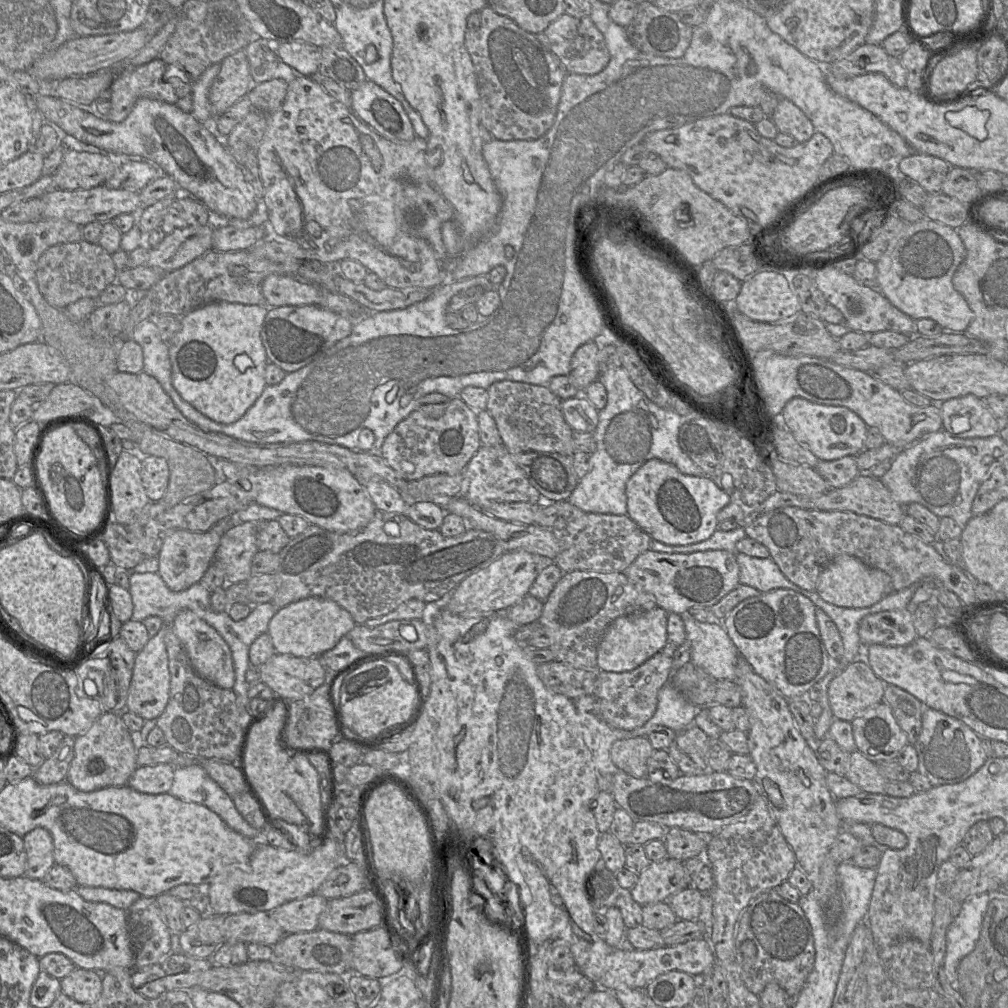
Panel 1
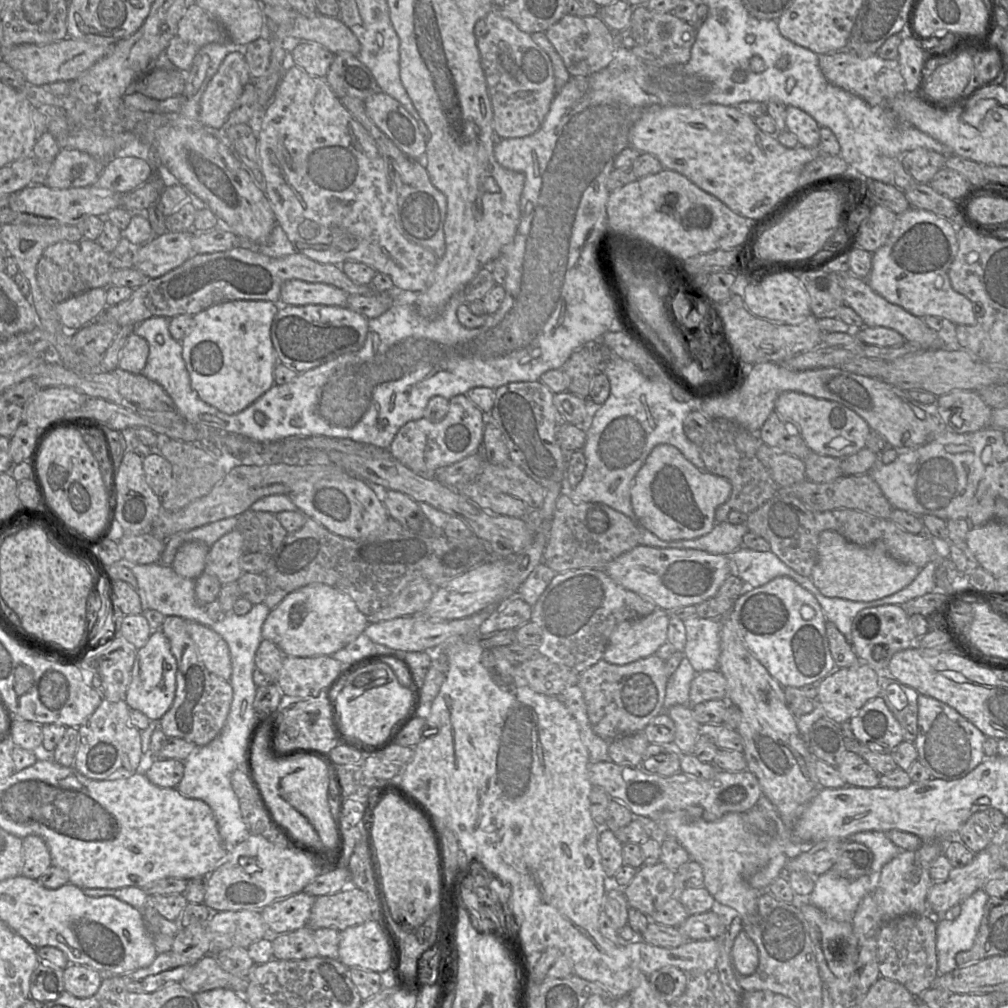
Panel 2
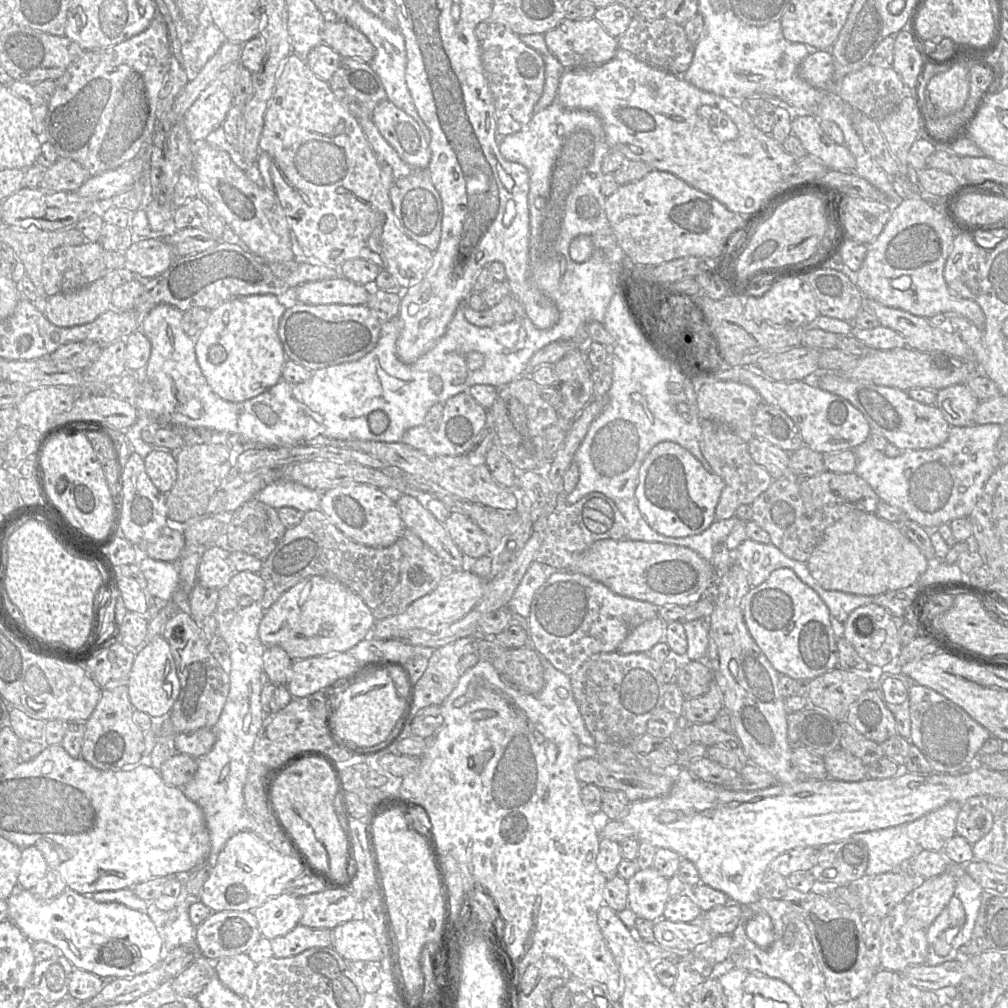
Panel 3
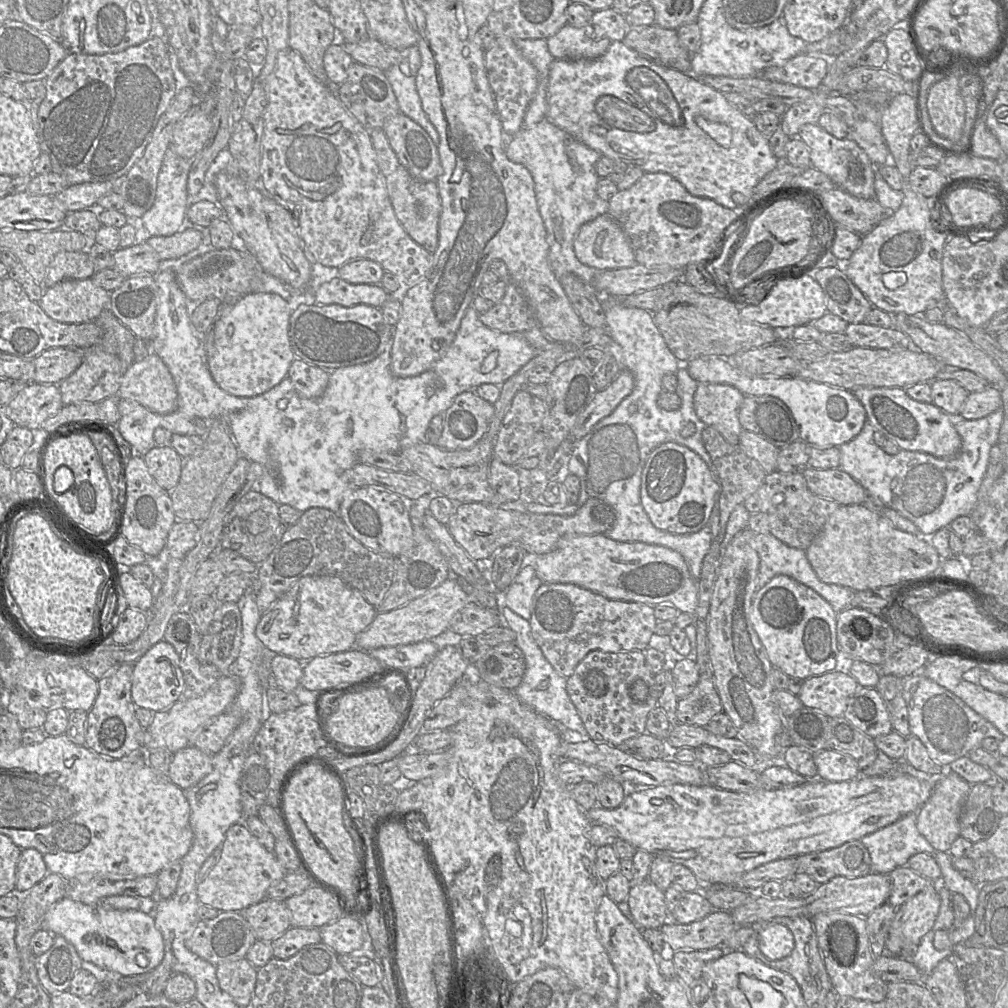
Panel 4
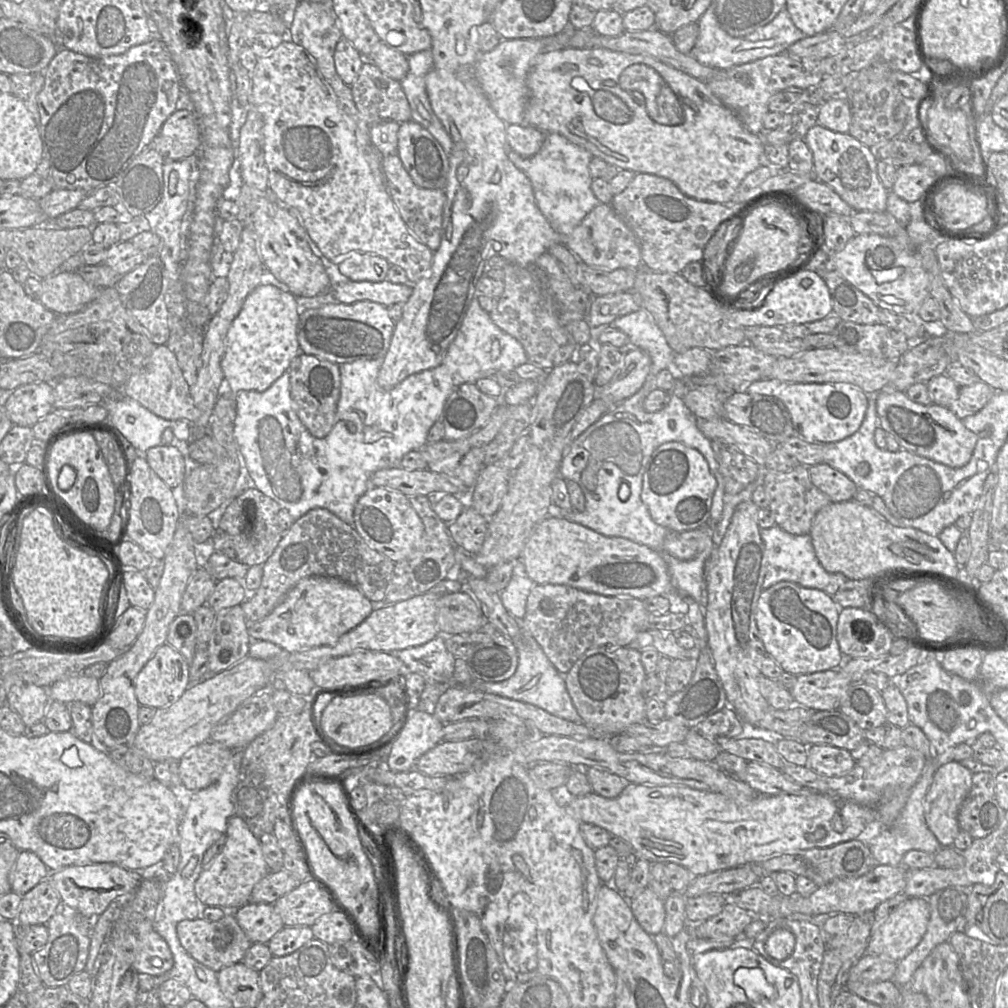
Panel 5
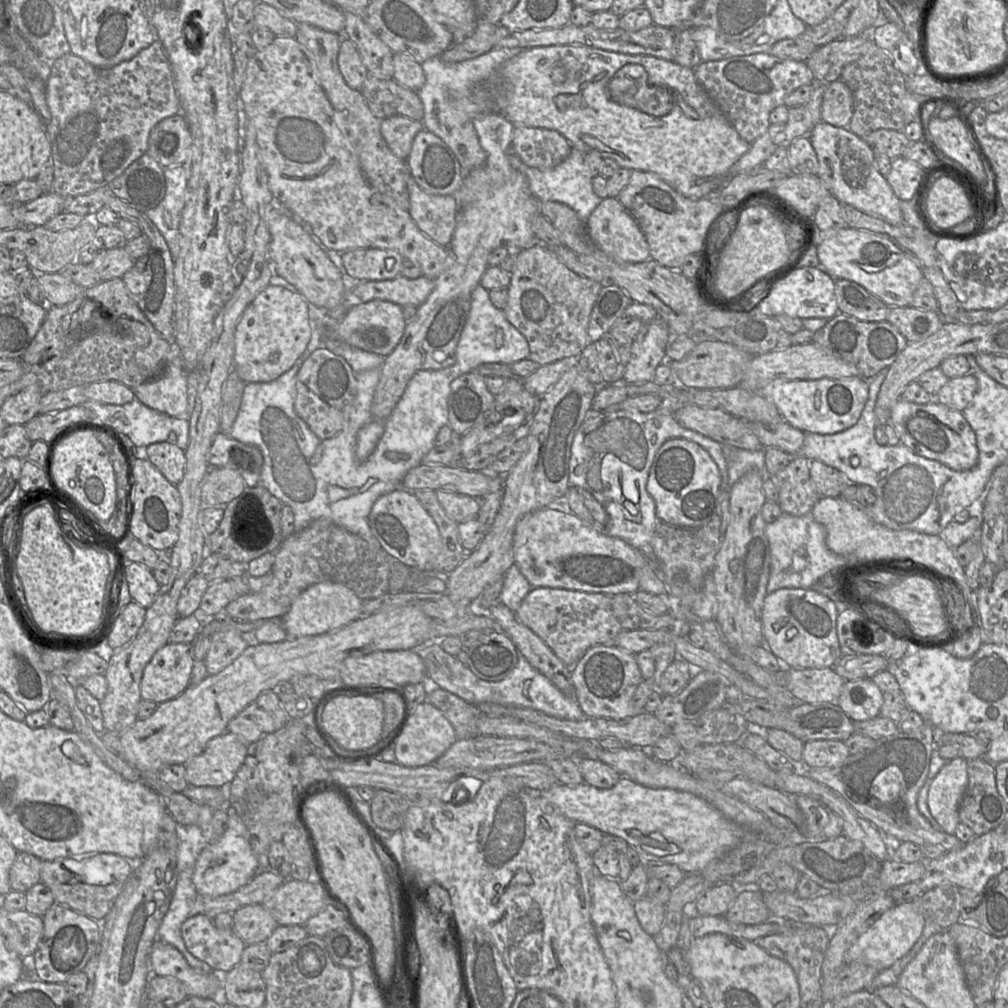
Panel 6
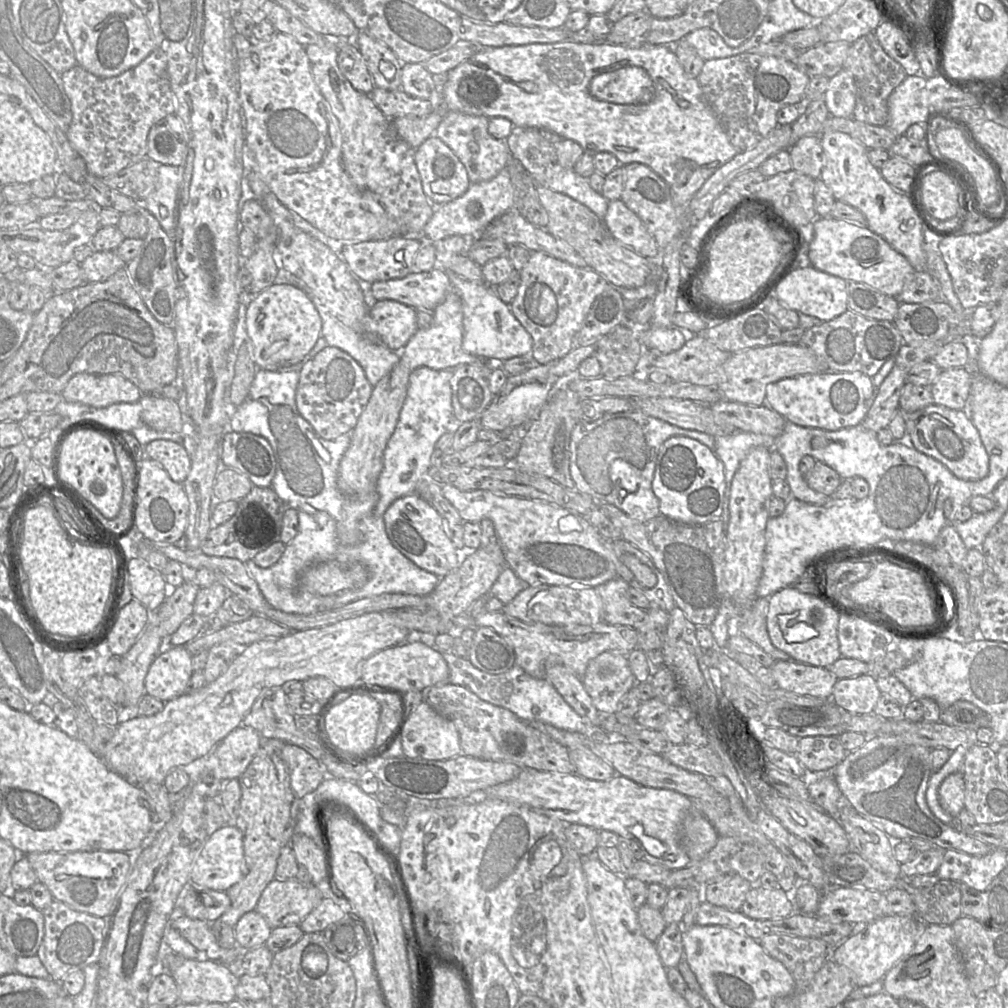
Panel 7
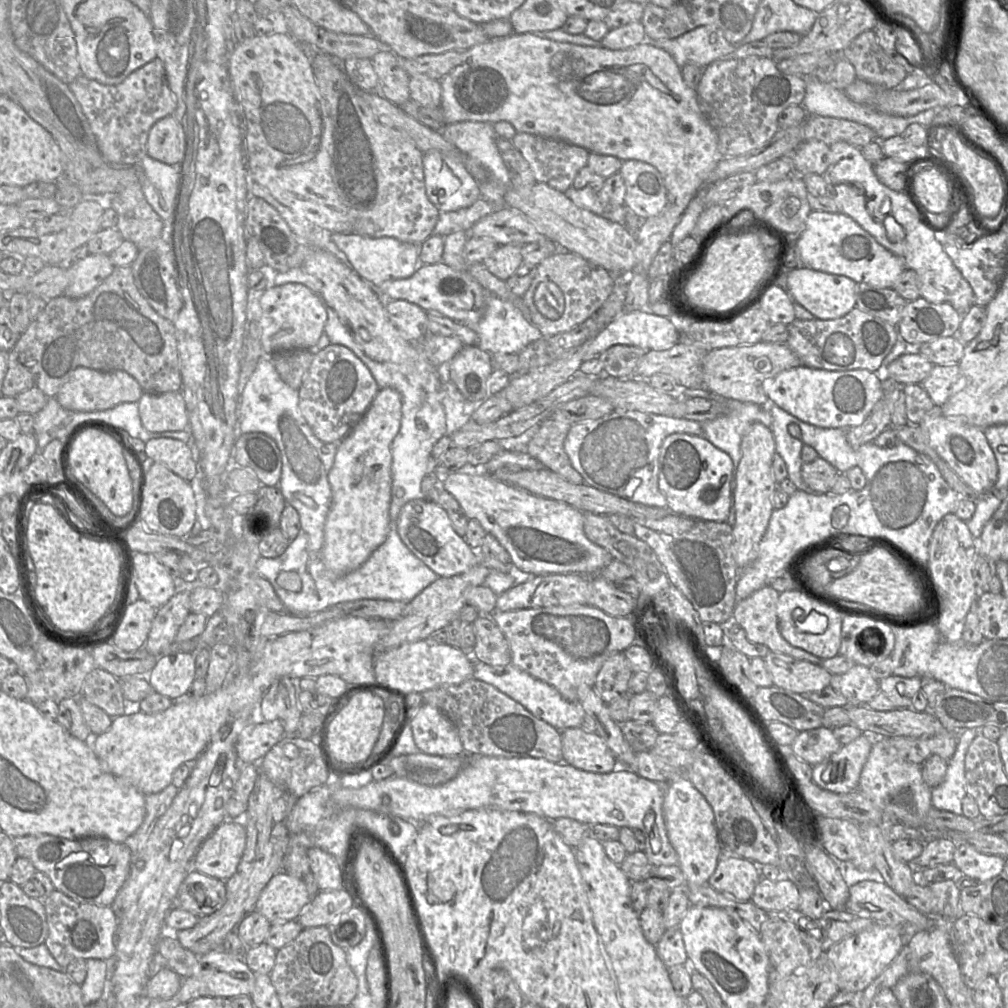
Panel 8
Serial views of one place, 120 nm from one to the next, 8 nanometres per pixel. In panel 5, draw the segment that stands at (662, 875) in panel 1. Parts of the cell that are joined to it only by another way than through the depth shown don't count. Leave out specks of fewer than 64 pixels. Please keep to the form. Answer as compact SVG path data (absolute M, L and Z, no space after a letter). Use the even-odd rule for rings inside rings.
M649 886L628 901L634 917L644 931L651 936L663 931L665 924L664 900Z

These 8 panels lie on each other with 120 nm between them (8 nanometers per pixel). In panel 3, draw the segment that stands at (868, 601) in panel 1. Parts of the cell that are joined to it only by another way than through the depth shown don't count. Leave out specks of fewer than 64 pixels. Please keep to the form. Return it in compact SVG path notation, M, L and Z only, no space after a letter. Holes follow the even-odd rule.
M853 510L838 522L828 526L807 561L811 576L823 589L871 597L915 584L924 574L927 566L926 557L899 530L897 524L882 520L875 513L860 510Z

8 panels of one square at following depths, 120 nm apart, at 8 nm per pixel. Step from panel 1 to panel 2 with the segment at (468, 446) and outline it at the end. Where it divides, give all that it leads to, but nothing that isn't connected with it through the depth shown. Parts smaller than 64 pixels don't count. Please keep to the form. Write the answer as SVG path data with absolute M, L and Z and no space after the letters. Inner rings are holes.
M466 394L457 395L449 401L449 410L442 420L431 422L422 417L406 423L399 429L389 447L392 457L416 474L433 477L433 473L440 468L450 466L474 453L482 453L487 414L471 402Z

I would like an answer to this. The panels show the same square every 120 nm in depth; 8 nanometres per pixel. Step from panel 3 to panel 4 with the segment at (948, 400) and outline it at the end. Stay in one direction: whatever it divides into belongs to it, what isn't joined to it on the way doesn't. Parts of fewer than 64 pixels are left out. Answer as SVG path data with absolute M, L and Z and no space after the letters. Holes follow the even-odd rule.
M934 379L930 385L932 403L949 416L960 415L969 394L965 388L954 379Z

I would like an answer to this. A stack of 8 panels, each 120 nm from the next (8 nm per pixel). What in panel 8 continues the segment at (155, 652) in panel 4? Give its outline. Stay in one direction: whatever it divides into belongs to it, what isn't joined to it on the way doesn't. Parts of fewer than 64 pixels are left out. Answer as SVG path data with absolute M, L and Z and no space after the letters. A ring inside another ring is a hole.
M186 652L161 654L146 677L154 692L178 701L196 679L195 654Z

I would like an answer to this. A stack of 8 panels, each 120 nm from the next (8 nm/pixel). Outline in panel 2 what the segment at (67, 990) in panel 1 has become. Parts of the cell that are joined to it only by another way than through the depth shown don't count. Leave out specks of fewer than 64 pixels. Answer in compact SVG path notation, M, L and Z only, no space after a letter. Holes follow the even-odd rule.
M69 964L63 974L64 989L77 998L89 998L99 990L103 979L92 968Z

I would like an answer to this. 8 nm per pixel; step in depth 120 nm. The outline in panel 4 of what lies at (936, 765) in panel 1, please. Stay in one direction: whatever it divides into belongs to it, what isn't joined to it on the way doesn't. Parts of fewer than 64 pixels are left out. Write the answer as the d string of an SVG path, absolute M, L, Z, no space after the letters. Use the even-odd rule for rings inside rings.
M923 674L902 678L903 698L906 702L911 735L916 736L926 747L930 758L949 766L955 760L966 757L970 751L980 747L984 739L992 737L999 742L1004 739L992 723L987 721L959 697L946 688L928 679Z

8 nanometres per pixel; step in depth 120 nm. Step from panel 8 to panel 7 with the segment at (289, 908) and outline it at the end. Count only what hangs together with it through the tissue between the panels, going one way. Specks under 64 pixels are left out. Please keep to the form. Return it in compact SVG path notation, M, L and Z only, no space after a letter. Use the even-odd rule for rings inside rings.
M275 878L262 892L255 910L265 918L272 929L299 925L324 897L331 897L324 885L324 880L320 884L304 885L296 879L278 880Z

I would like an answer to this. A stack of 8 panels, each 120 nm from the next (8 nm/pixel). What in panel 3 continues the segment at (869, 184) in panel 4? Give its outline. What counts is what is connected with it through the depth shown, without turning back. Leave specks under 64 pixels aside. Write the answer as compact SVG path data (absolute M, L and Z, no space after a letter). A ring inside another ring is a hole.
M794 114L791 131L802 143L807 155L819 158L828 169L855 172L856 161L844 144L836 144L820 127L815 116Z

